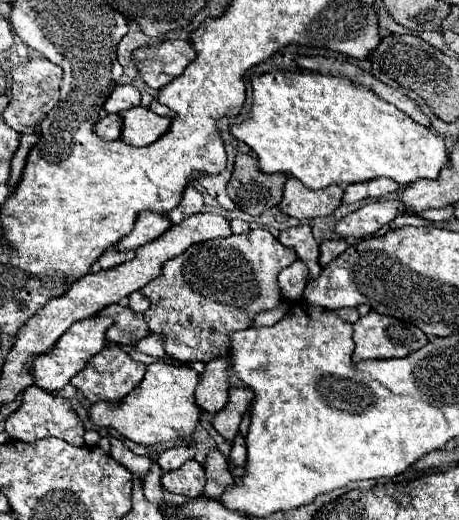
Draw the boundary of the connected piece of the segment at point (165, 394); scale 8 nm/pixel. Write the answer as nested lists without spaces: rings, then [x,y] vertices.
[[[155,361],[147,367],[143,381],[121,401],[93,403],[89,409],[89,419],[95,427],[111,427],[125,439],[147,447],[165,441],[189,441],[201,417],[193,397],[197,381],[199,375],[187,365],[175,367],[165,361]]]

